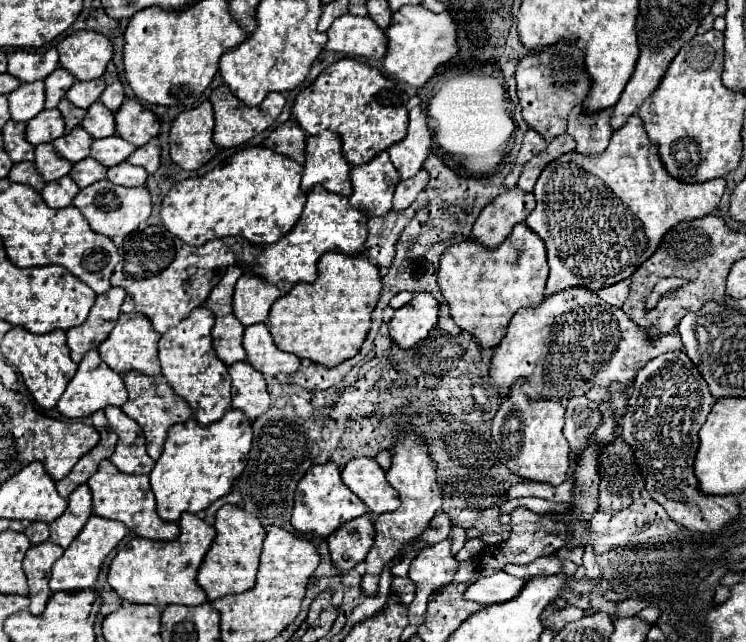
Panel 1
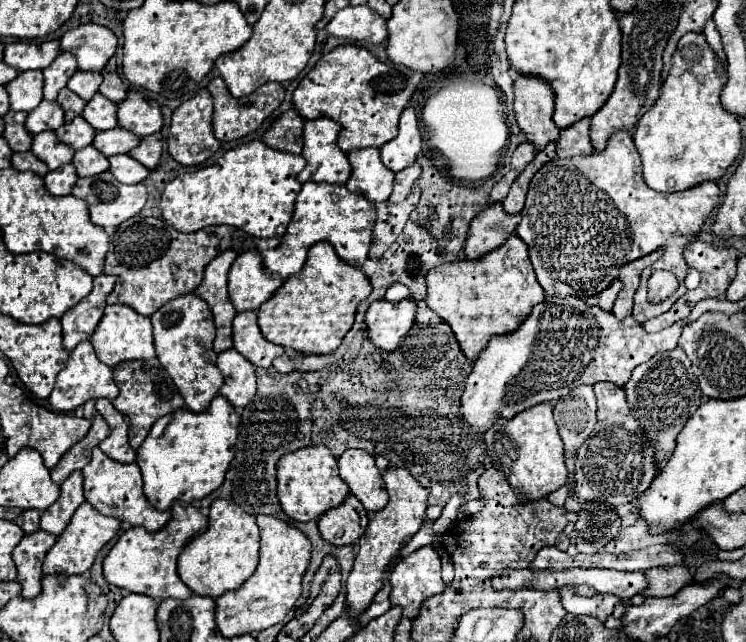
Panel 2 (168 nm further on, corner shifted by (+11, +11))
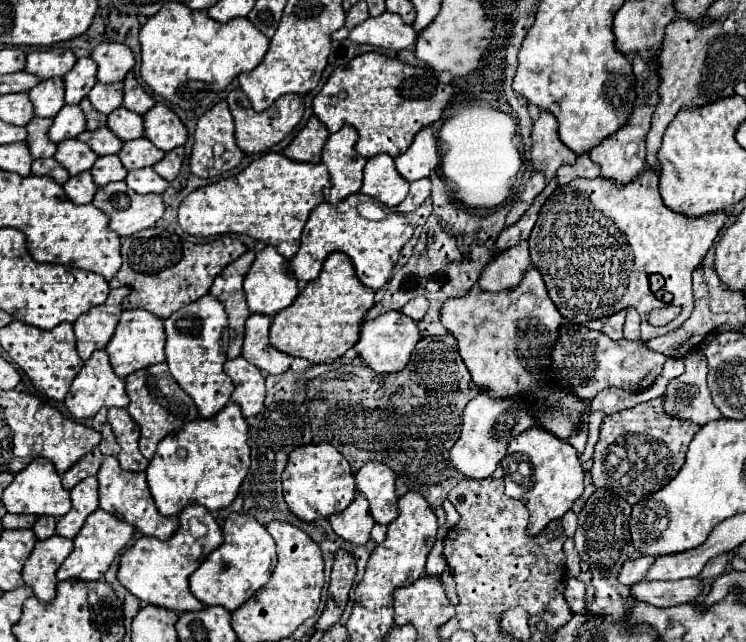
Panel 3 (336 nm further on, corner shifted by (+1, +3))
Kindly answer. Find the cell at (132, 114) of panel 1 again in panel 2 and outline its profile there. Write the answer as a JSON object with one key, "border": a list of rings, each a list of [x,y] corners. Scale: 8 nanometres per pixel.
{"border":[[[130,90],[118,104],[118,126],[144,138],[162,128],[160,106],[142,92]]]}

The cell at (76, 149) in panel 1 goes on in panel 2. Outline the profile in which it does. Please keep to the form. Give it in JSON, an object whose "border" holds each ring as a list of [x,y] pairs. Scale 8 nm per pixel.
{"border":[[[76,116],[70,124],[64,124],[56,130],[56,136],[60,142],[68,144],[70,148],[74,150],[80,150],[88,144],[92,144],[94,136],[96,136],[96,130],[82,118],[82,116]]]}

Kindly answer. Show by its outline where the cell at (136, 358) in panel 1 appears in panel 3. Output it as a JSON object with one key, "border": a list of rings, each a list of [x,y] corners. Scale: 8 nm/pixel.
{"border":[[[124,310],[116,334],[106,346],[106,352],[110,356],[114,372],[120,378],[126,378],[128,374],[148,368],[152,364],[164,362],[164,320],[146,310]]]}

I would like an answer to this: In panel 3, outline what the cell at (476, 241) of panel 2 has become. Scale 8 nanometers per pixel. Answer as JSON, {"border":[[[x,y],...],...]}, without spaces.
{"border":[[[520,242],[518,246],[494,256],[490,264],[482,270],[478,286],[486,292],[504,292],[510,288],[516,288],[526,274],[526,270],[532,266],[528,242]]]}

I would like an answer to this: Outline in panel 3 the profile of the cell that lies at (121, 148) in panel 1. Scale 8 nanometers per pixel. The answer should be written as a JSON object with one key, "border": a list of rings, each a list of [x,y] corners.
{"border":[[[138,138],[138,140],[124,142],[118,156],[128,170],[136,170],[136,168],[158,164],[164,158],[164,152],[156,148],[148,138]]]}

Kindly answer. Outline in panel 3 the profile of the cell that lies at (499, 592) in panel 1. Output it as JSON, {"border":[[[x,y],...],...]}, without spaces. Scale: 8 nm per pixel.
{"border":[[[682,578],[676,582],[638,582],[632,586],[636,600],[644,600],[658,608],[670,608],[684,602],[694,602],[704,588],[700,578]]]}

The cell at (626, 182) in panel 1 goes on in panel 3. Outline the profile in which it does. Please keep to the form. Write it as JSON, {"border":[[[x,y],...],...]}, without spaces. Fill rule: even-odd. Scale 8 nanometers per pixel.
{"border":[[[648,170],[638,176],[638,180],[616,186],[612,180],[572,180],[570,184],[558,188],[542,206],[536,226],[530,234],[530,256],[534,268],[542,274],[546,290],[558,312],[570,324],[586,324],[590,320],[598,320],[604,316],[612,316],[624,308],[636,308],[642,316],[642,340],[650,340],[656,336],[664,336],[684,324],[684,320],[692,314],[694,298],[692,298],[692,272],[704,260],[708,248],[714,244],[720,228],[726,224],[726,212],[716,212],[702,218],[686,218],[682,214],[674,214],[664,206],[658,192],[658,172]],[[650,274],[660,274],[666,280],[666,290],[674,294],[670,304],[682,308],[676,320],[666,324],[664,328],[654,328],[648,324],[646,316],[654,308],[666,306],[650,292]]]}

